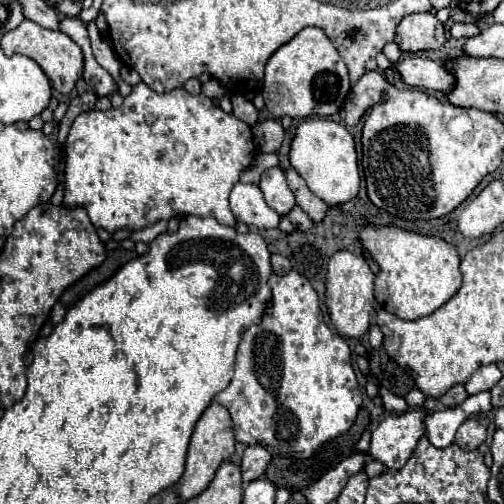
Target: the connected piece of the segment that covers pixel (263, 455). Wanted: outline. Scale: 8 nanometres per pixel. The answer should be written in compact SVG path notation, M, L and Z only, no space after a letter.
M251 445L245 449L243 453L243 461L241 461L241 475L243 475L243 483L251 483L253 479L259 479L267 465L271 461L271 453L263 447L263 445Z

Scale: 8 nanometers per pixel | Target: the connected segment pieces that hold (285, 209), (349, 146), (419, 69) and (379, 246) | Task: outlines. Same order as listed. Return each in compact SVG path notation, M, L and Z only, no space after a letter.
M273 167L273 169L267 169L261 177L261 183L259 183L263 195L265 195L265 201L267 205L277 211L279 215L287 215L293 207L295 207L295 197L291 193L291 189L287 187L287 181L285 181L285 175L279 167Z
M307 119L297 127L291 143L291 165L307 181L307 187L327 205L351 201L359 191L359 167L351 133L329 119Z
M407 57L397 65L403 83L409 87L421 87L429 91L453 91L455 75L447 71L443 63L435 63L423 57Z
M363 227L359 239L379 267L375 275L377 303L401 319L431 315L461 287L457 249L439 237L409 233L399 227Z

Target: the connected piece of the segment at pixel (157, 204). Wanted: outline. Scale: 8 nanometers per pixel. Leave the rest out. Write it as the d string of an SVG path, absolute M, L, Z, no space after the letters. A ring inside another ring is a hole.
M139 81L125 97L121 107L107 111L81 113L67 137L67 169L63 207L83 207L95 227L113 233L117 229L145 229L161 219L195 215L213 217L223 225L235 227L237 219L229 209L231 187L251 165L255 143L251 127L213 105L203 93L191 95L183 87L157 93Z

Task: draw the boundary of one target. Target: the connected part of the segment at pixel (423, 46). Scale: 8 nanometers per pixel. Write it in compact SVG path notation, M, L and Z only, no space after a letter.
M415 13L407 15L395 35L395 43L401 51L435 51L445 43L443 23L433 13Z

